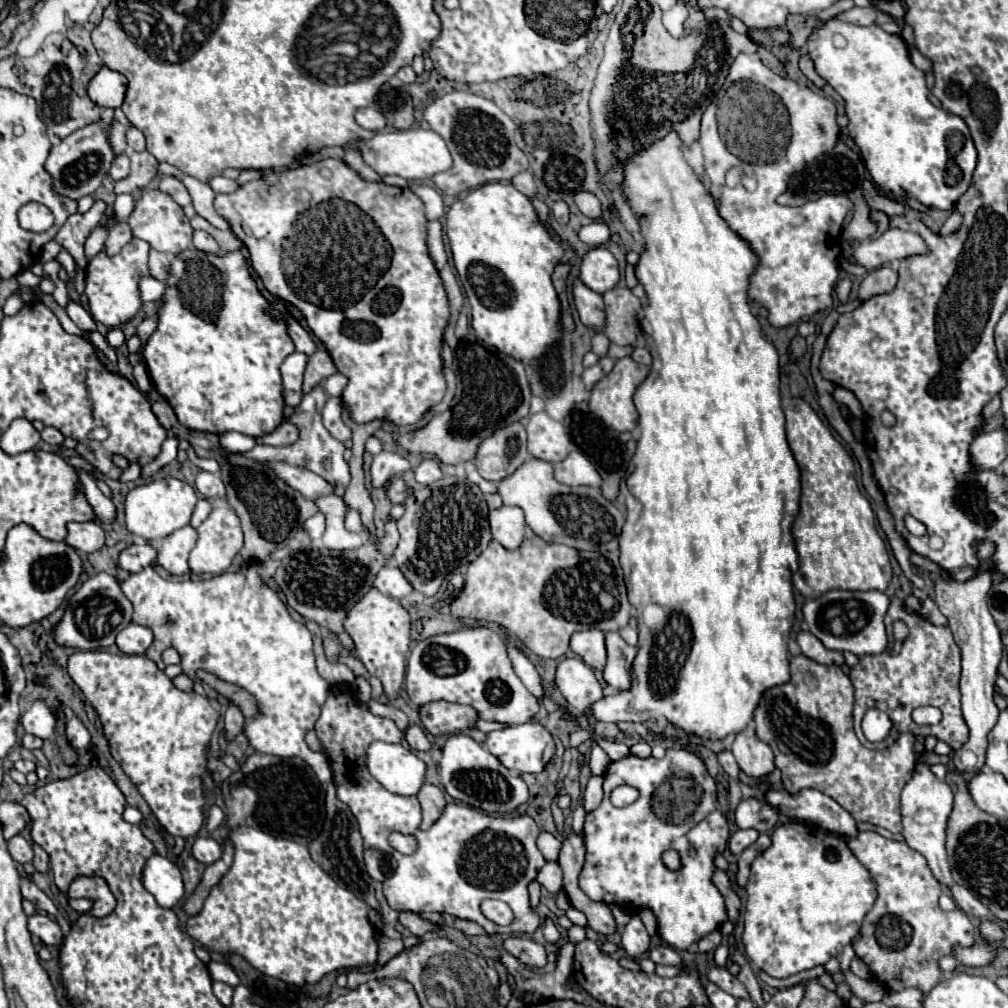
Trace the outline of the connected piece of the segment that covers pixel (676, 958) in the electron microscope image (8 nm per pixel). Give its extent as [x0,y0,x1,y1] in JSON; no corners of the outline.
[648,946,682,966]

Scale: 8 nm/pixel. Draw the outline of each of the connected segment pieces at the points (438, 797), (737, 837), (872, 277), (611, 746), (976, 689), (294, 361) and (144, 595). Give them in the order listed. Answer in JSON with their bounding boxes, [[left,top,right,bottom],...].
[[418,784,446,830],[730,830,758,854],[860,266,898,300],[596,739,630,760],[932,540,1002,772],[280,352,308,406],[120,562,332,782]]

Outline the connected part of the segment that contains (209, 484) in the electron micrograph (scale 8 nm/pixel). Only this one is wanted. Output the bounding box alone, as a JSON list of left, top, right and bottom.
[196,470,226,500]

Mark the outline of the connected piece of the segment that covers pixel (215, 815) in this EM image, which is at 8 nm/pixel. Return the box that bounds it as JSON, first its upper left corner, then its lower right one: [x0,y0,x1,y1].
[206,806,224,832]

